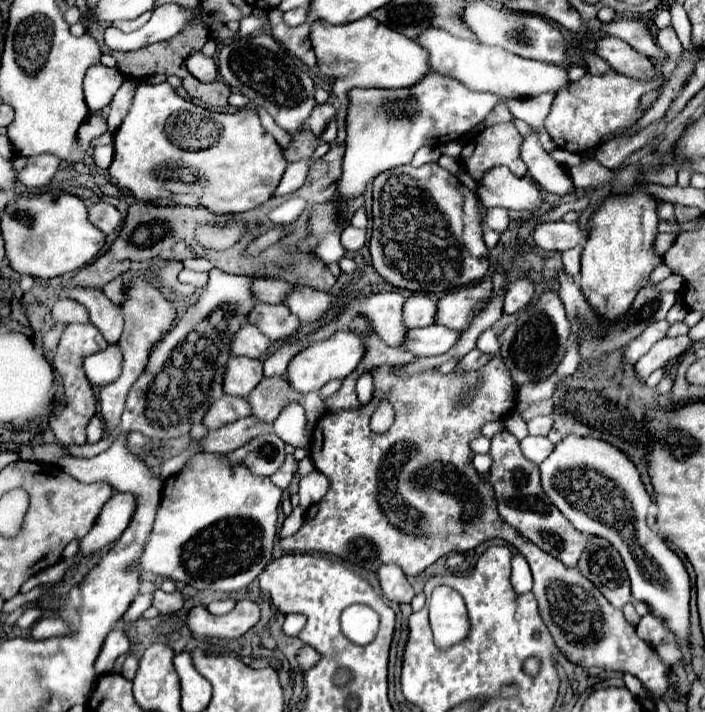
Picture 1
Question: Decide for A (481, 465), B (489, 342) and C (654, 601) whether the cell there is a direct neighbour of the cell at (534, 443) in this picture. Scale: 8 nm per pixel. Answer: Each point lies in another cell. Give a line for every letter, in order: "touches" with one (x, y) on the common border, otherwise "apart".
A: apart
B: apart
C: touches (548, 455)

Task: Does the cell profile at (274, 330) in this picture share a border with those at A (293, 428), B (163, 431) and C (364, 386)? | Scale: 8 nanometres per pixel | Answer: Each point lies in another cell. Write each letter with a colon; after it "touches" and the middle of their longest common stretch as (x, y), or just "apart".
A: apart
B: touches (249, 312)
C: apart

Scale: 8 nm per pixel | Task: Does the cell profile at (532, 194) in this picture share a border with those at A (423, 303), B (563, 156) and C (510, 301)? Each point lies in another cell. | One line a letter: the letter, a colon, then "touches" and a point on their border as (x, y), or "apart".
A: apart
B: apart
C: apart

